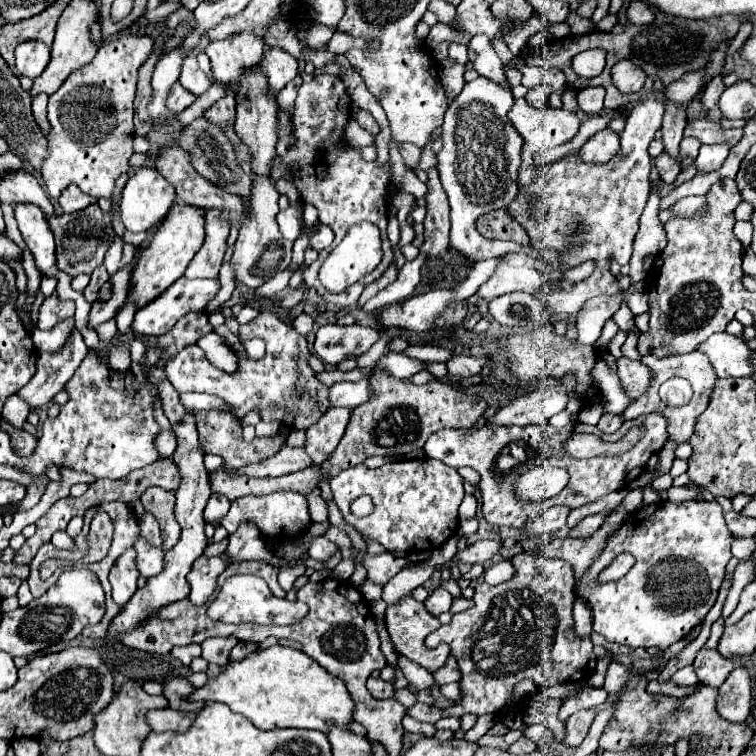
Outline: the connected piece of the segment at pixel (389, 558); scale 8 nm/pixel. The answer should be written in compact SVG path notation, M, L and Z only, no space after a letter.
M366 552L362 560L364 560L364 568L368 570L368 578L376 584L386 584L402 568L414 564L414 562L406 560L404 556L396 556L396 554L390 554L390 552L384 552L384 554L378 554L378 556L372 556L372 554Z

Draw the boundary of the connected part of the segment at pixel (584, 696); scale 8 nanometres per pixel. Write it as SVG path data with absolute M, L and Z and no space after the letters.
M584 684L584 688L578 694L564 700L564 704L558 712L558 718L562 722L566 722L574 712L584 710L584 708L596 708L596 706L604 704L606 698L608 698L608 692L604 688L594 688L590 684Z

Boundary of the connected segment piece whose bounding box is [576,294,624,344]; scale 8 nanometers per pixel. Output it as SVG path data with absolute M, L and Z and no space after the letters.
M624 294L616 296L594 296L586 300L584 308L578 312L578 340L576 344L594 344L600 330L608 318L620 308Z

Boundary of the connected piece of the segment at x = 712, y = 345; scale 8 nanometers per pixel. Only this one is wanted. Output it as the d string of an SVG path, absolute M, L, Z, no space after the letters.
M718 332L704 340L698 350L708 356L714 372L718 378L740 378L740 376L752 376L754 368L748 360L748 346L728 334L728 332Z

